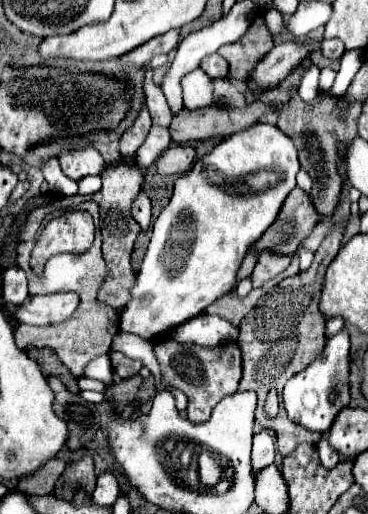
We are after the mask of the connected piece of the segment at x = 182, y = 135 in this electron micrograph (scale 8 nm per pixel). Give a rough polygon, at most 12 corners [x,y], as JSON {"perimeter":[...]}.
{"perimeter":[[303,66],[245,110],[209,106],[175,114],[175,144],[231,136],[253,126],[299,86]]}

